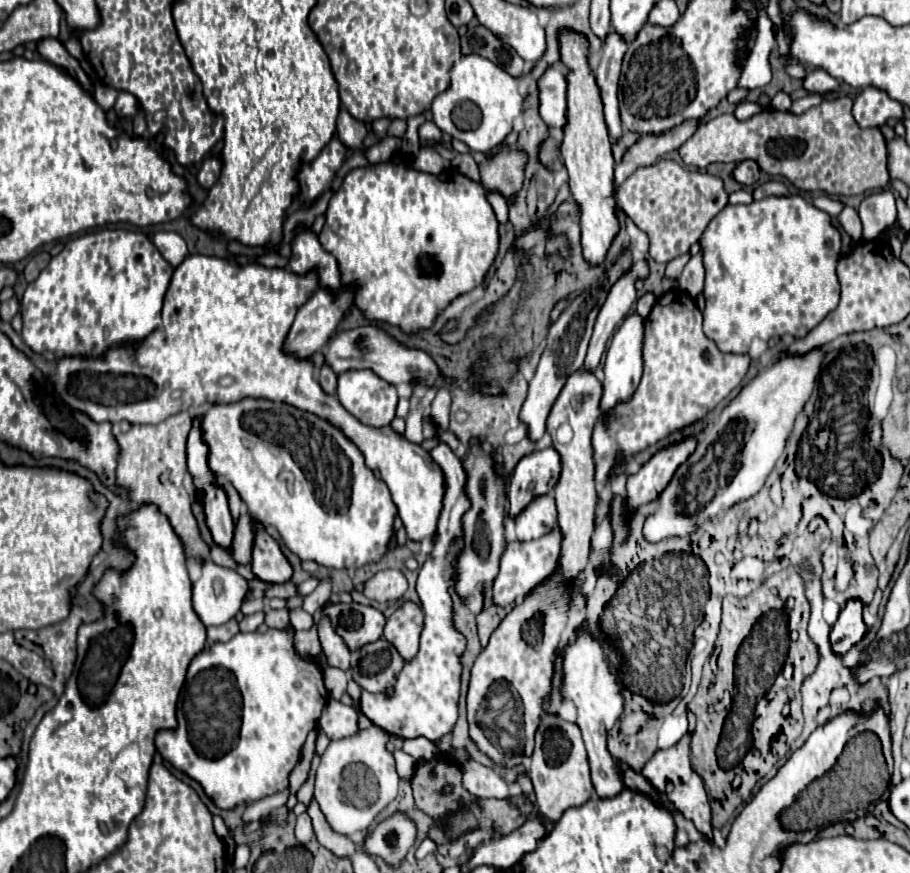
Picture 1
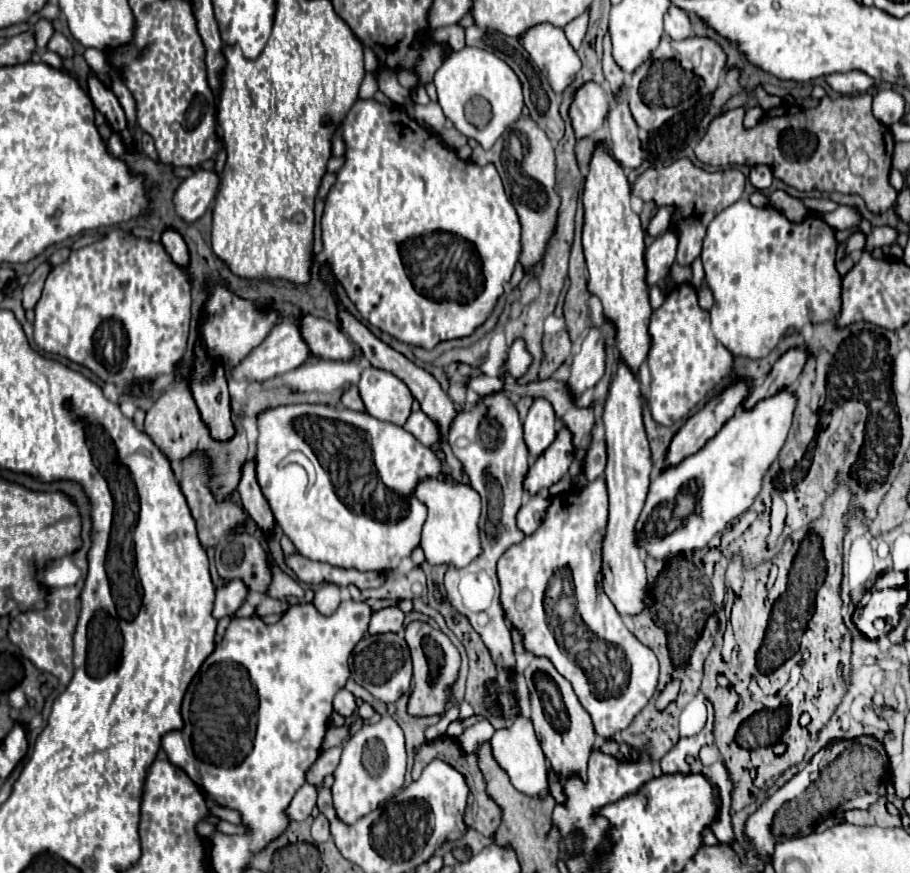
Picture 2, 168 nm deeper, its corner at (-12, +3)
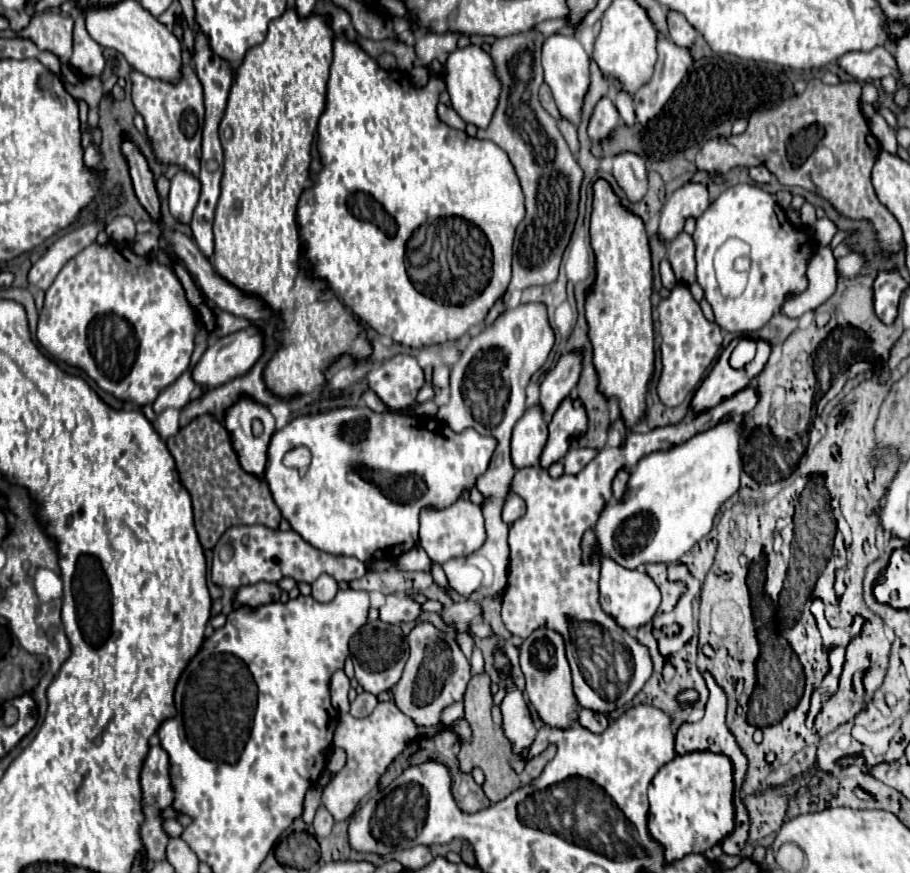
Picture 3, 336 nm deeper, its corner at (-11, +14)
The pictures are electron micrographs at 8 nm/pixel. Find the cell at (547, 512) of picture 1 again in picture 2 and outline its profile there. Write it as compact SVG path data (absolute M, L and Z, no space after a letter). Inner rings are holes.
M532 495L532 499L518 511L518 527L526 535L532 535L532 531L536 531L536 527L540 527L540 523L544 521L544 511L548 511L548 499L550 495Z

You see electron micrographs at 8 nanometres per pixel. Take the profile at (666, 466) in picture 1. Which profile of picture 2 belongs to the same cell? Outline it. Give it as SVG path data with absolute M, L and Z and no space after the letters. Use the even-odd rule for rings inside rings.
M738 381L736 385L720 393L716 399L712 399L694 417L690 417L686 425L674 435L666 451L662 471L674 467L676 463L682 463L688 455L700 451L704 443L708 443L708 439L712 439L720 431L720 427L734 415L734 411L746 399L746 393L748 393L748 385L744 381Z

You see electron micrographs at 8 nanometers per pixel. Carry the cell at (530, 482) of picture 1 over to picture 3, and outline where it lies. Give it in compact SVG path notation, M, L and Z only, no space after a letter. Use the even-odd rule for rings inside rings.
M565 398L549 422L549 440L541 454L541 466L549 468L553 462L561 460L569 450L571 440L577 438L579 434L585 434L585 430L587 430L585 408L583 406L575 408L573 400Z

